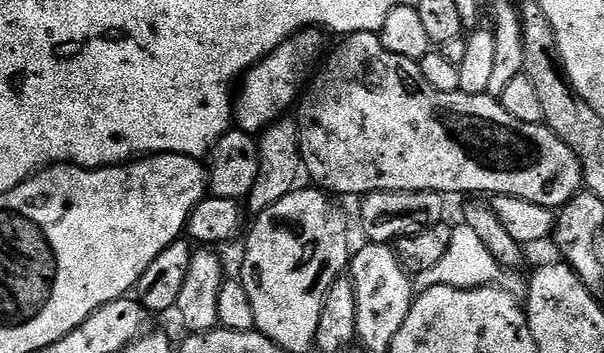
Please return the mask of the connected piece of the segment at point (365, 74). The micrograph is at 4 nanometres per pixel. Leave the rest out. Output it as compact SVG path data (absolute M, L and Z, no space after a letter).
M353 32L352 35L343 37L341 44L336 49L327 53L326 59L319 65L318 71L311 77L302 99L299 101L300 116L300 158L303 171L309 176L315 187L328 194L340 196L356 196L363 198L371 192L488 192L489 197L513 196L526 198L526 202L538 202L538 206L546 206L553 210L560 210L571 202L581 191L584 175L580 169L578 158L548 129L548 125L518 122L518 118L510 118L495 96L471 96L465 92L439 92L434 90L425 80L420 79L420 70L417 61L410 58L401 58L399 54L390 54L382 46L379 35L375 32Z

